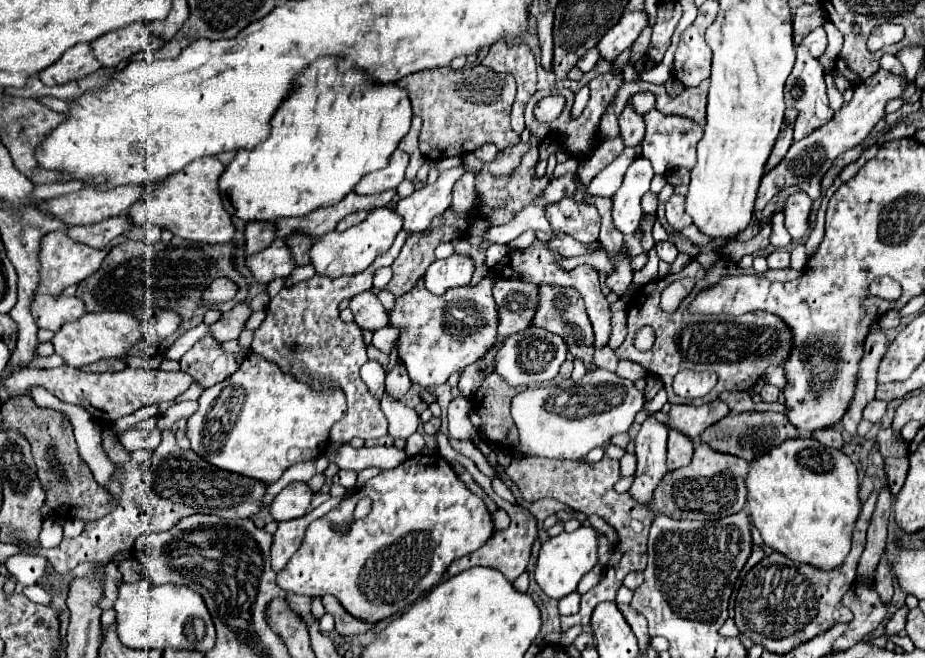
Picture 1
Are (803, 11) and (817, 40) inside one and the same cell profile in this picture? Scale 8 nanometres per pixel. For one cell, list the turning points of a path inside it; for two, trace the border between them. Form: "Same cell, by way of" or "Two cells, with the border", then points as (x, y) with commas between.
Two cells, with the border (802, 45), (802, 41), (806, 38), (806, 35), (809, 35), (813, 30), (816, 30), (817, 28), (824, 27)

